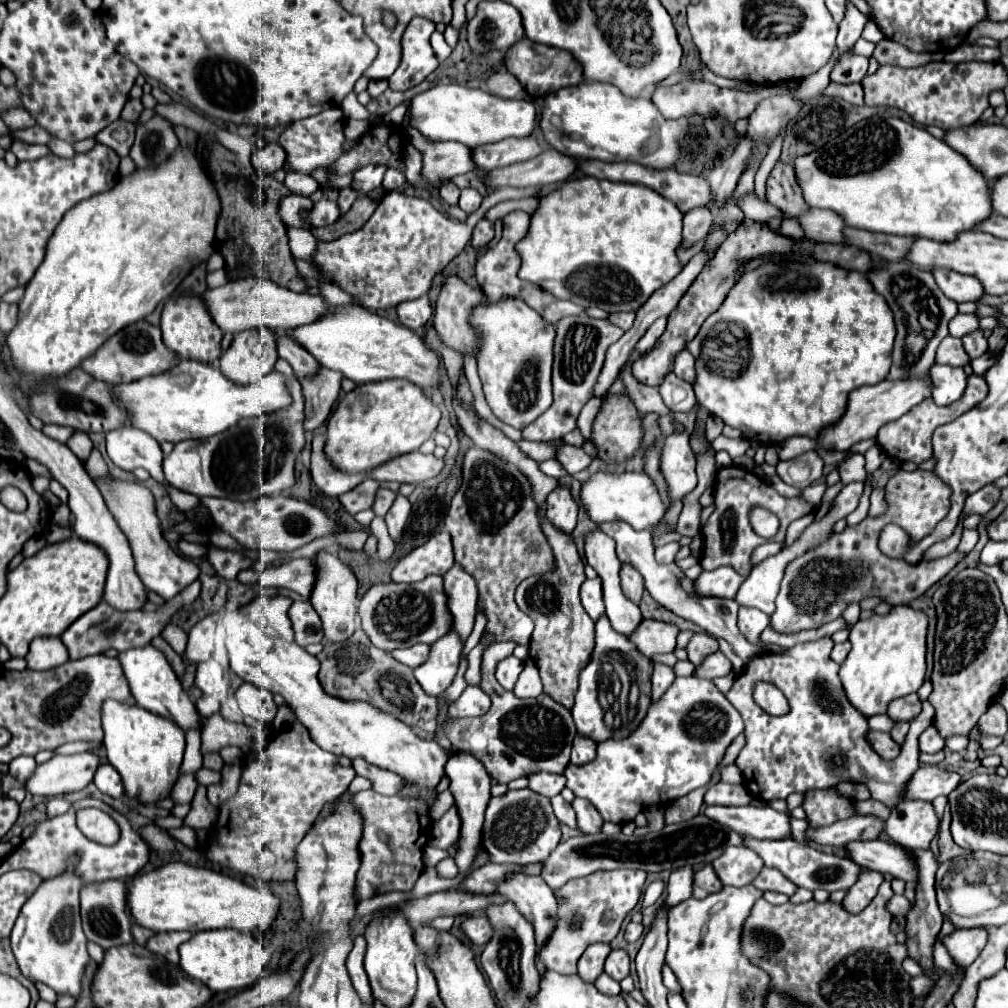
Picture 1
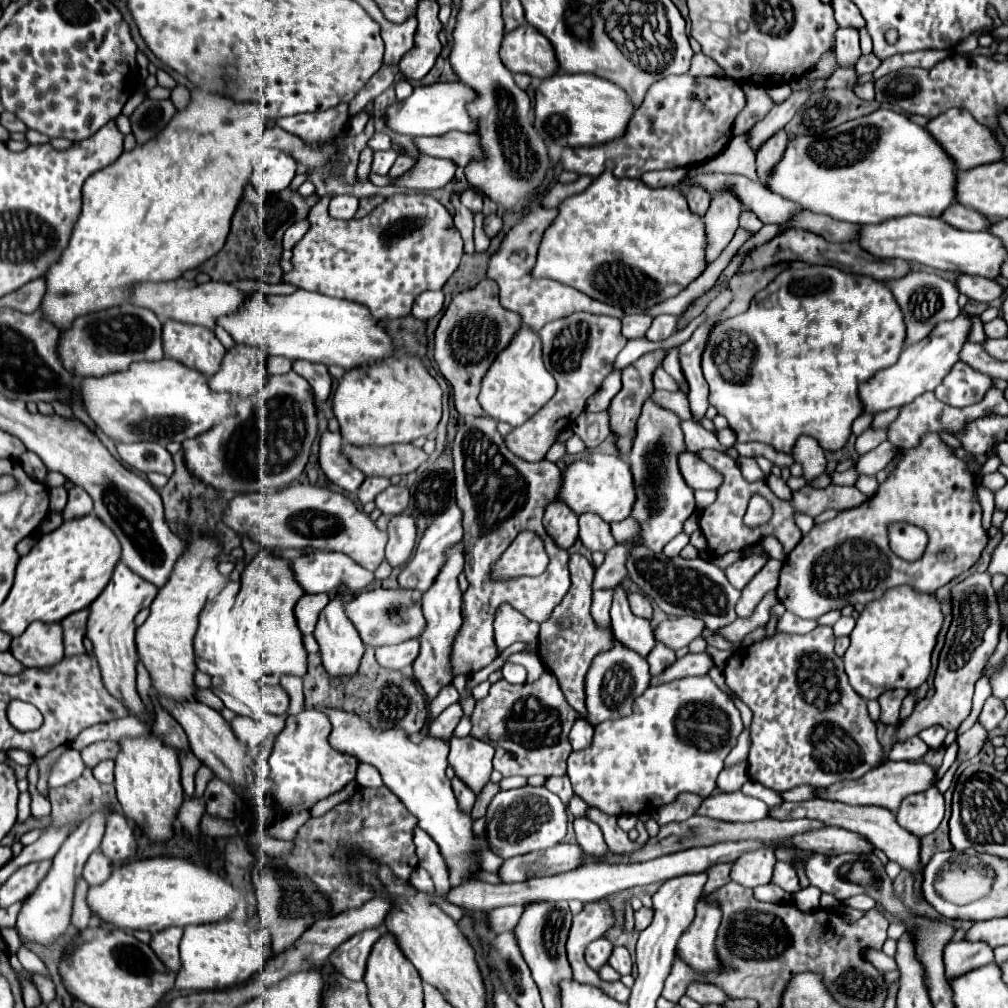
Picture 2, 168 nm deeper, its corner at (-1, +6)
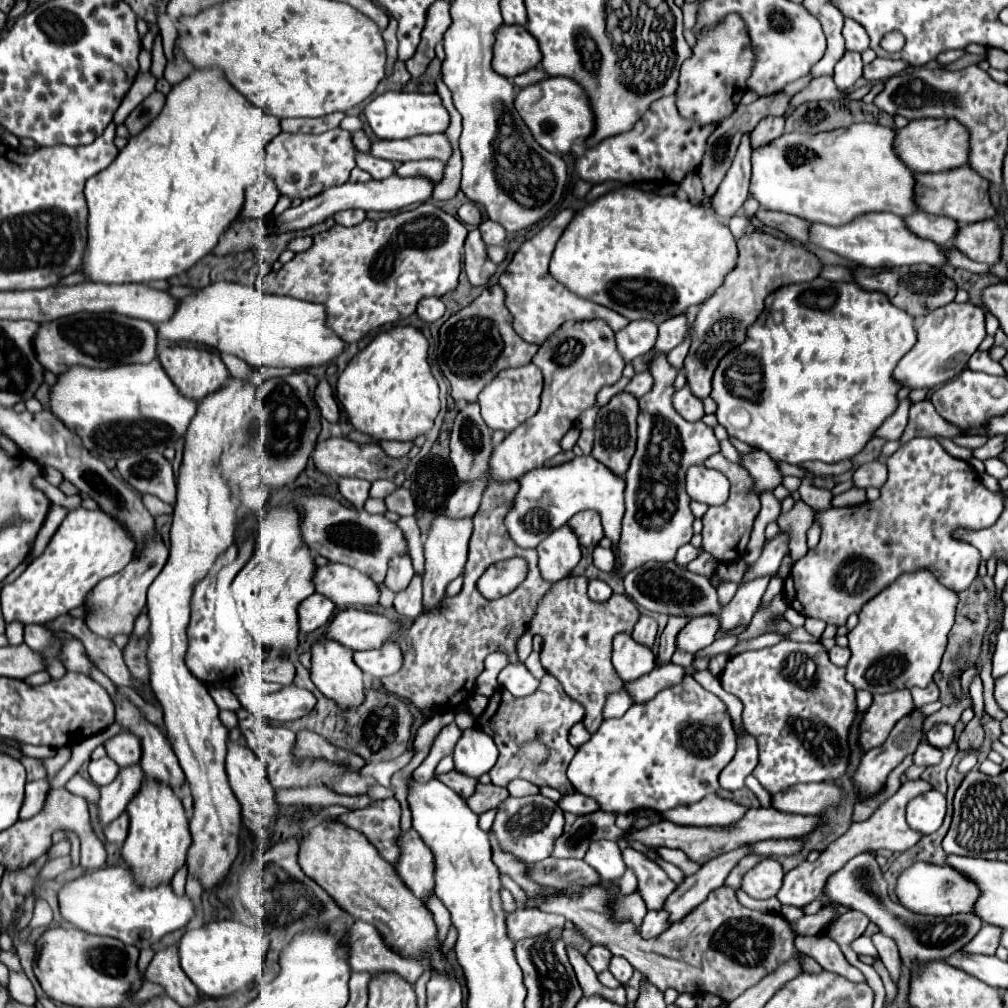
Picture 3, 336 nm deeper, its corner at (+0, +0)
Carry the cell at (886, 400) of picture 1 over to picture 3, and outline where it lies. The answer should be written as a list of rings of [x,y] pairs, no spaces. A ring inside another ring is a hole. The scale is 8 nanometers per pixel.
[[[949,302],[947,306],[937,308],[937,312],[925,316],[925,320],[917,326],[917,344],[899,360],[893,374],[903,386],[933,390],[935,386],[953,380],[965,368],[969,356],[979,348],[983,338],[985,310],[971,302]]]

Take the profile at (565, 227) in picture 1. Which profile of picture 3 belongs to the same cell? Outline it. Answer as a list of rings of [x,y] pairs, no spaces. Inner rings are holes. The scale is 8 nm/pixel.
[[[625,186],[625,188],[619,188],[619,190],[613,190],[605,196],[601,196],[597,202],[589,204],[587,208],[583,208],[573,220],[571,224],[567,226],[567,232],[561,236],[561,240],[557,242],[557,248],[553,252],[553,258],[551,258],[551,266],[549,266],[549,272],[553,274],[553,278],[563,284],[567,290],[571,290],[573,294],[581,296],[581,298],[587,298],[587,300],[593,300],[601,306],[607,306],[623,316],[627,316],[629,320],[651,320],[655,324],[661,324],[673,316],[679,316],[683,314],[689,306],[701,306],[705,300],[709,300],[715,290],[723,284],[725,276],[737,266],[737,240],[733,238],[731,230],[727,228],[727,224],[719,222],[715,218],[715,214],[701,206],[701,204],[695,204],[683,196],[661,196],[661,194],[651,194],[651,192],[643,192],[643,190],[637,190],[637,188],[631,188],[631,186]]]

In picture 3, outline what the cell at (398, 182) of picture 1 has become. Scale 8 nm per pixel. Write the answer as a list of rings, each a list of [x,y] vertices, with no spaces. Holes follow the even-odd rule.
[[[417,160],[417,162],[405,162],[399,166],[399,176],[421,176],[431,180],[433,184],[439,184],[443,180],[445,162],[441,160]]]

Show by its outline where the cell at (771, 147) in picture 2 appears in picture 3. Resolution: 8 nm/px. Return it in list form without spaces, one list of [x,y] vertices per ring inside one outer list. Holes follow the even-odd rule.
[[[763,118],[755,130],[751,132],[751,144],[753,148],[759,148],[761,144],[767,144],[769,140],[775,140],[777,136],[783,134],[783,126],[785,126],[785,118]]]

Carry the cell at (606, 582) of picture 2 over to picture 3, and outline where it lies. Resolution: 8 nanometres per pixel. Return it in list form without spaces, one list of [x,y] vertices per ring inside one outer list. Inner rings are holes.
[[[653,348],[653,358],[649,360],[647,372],[653,376],[653,388],[639,398],[639,436],[637,436],[637,452],[631,460],[631,466],[625,474],[625,516],[623,516],[623,532],[621,532],[621,542],[619,542],[619,552],[621,552],[621,574],[627,574],[629,570],[649,562],[649,560],[659,560],[659,562],[669,562],[675,560],[677,550],[687,544],[693,536],[691,524],[695,516],[691,514],[689,502],[691,498],[685,492],[685,472],[689,466],[701,466],[705,458],[715,454],[719,450],[719,440],[713,434],[713,428],[709,428],[703,422],[687,422],[683,420],[677,410],[673,408],[671,396],[675,392],[673,382],[677,376],[677,368],[673,368],[667,362],[667,354],[659,352]]]

